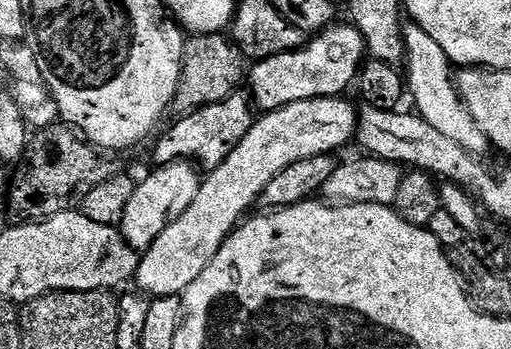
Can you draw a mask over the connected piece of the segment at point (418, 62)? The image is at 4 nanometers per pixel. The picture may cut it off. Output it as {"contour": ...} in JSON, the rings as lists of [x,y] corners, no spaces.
{"contour":[[[415,25],[405,26],[404,53],[406,56],[406,87],[409,96],[413,97],[417,114],[421,115],[438,133],[445,135],[450,141],[457,142],[472,155],[482,157],[490,149],[488,138],[466,109],[457,93],[454,82],[454,67],[442,53],[442,45],[426,33],[426,29]]]}

